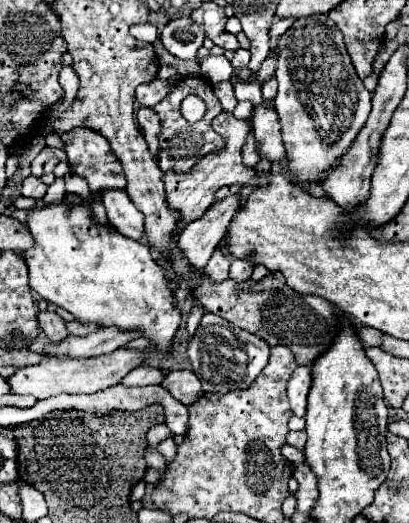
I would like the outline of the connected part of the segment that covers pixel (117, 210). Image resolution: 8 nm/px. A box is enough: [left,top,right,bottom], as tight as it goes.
[103,189,143,241]

